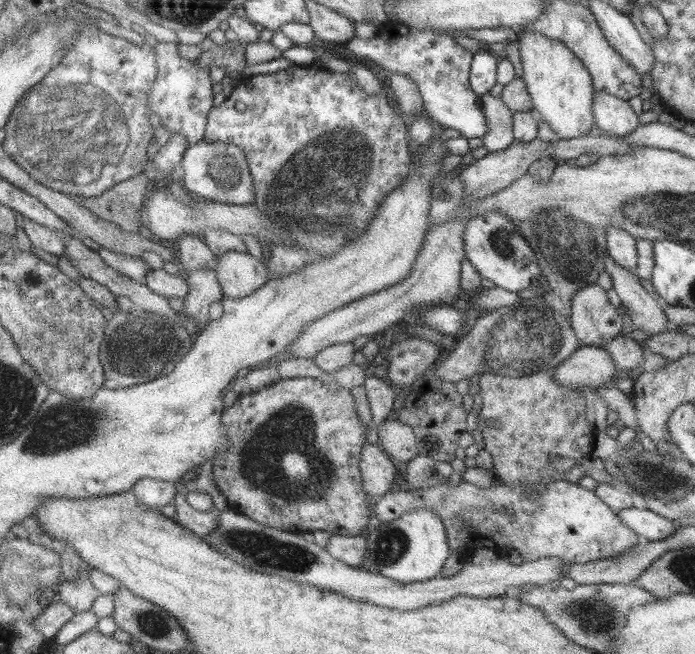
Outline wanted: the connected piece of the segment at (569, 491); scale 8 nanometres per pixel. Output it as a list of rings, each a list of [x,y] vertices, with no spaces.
[[[461,478],[457,486],[452,486],[449,480],[432,487],[419,489],[399,490],[392,487],[385,491],[382,496],[371,502],[372,515],[377,517],[379,523],[387,524],[396,521],[400,516],[413,509],[429,509],[442,521],[447,536],[447,545],[453,553],[462,557],[468,556],[472,551],[485,548],[495,552],[499,557],[505,559],[508,550],[517,550],[523,562],[537,561],[541,558],[560,559],[571,564],[581,564],[622,556],[631,551],[640,540],[638,535],[623,524],[622,520],[615,515],[613,509],[609,508],[594,490],[587,490],[577,483],[555,480],[549,484],[535,482],[537,488],[531,492],[525,492],[526,484],[506,484],[497,480],[489,488],[479,488]]]

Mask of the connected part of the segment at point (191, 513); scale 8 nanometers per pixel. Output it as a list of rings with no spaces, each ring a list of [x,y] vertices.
[[[182,491],[175,493],[172,503],[175,506],[175,522],[185,526],[192,534],[203,538],[215,531],[220,512],[217,508],[195,510],[187,503]]]

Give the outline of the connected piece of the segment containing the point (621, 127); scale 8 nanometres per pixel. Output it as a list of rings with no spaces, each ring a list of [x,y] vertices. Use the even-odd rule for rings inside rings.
[[[597,91],[591,103],[594,125],[609,136],[629,135],[639,125],[637,114],[634,114],[627,101],[617,96]]]

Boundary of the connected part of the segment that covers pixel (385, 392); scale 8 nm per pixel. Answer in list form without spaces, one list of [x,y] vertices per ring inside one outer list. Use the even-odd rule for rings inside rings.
[[[367,373],[363,380],[363,388],[365,396],[371,411],[372,425],[381,423],[389,414],[391,406],[393,406],[394,391],[393,386],[389,382],[376,378],[371,373]]]

